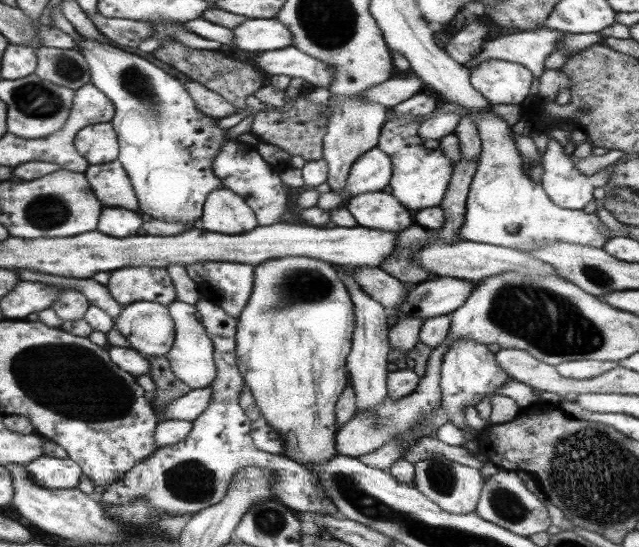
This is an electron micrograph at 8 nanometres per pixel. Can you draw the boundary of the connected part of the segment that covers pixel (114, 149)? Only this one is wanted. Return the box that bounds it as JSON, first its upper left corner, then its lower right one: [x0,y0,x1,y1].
[73,122,119,165]

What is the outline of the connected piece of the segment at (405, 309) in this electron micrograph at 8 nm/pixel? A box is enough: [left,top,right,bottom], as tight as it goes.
[390,278,476,322]

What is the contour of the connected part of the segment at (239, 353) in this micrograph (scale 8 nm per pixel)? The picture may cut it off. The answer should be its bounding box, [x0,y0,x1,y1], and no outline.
[236,256,355,470]

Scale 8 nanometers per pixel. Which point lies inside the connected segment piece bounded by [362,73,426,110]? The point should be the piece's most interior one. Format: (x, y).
(390, 93)

